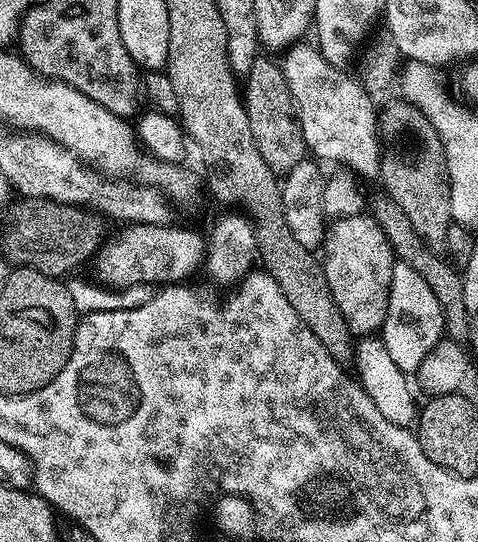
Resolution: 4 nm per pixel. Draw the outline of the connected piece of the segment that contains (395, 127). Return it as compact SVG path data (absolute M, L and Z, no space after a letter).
M395 98L395 103L390 103L386 108L381 108L378 117L378 126L380 128L380 137L384 142L384 152L380 161L380 180L386 186L385 194L394 200L396 205L400 205L400 209L404 209L404 217L408 217L408 221L412 221L412 229L416 229L416 233L427 243L429 247L442 249L446 246L446 238L448 237L448 229L452 222L452 201L450 200L450 178L448 177L448 165L446 164L446 154L444 153L444 145L440 141L440 137L436 133L436 129L432 125L432 121L428 121L428 117L424 117L424 113L420 109L416 109L416 105L407 103L405 99Z

